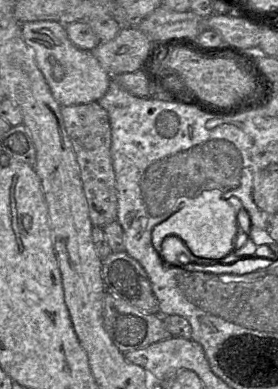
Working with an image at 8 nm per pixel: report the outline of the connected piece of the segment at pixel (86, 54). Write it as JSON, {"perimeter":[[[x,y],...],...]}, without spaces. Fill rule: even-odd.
{"perimeter":[[[56,21],[21,24],[22,36],[34,54],[54,99],[61,107],[98,102],[110,86],[111,76],[100,65],[93,51],[77,48],[68,38],[66,25]]]}

